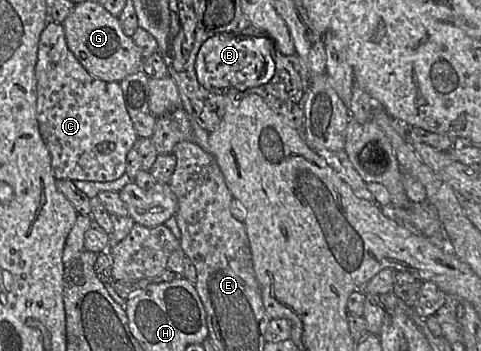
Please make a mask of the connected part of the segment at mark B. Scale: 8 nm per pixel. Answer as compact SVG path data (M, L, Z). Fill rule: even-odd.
M220 34L201 46L195 62L196 75L199 83L210 92L244 92L273 79L276 72L274 57L277 54L281 53L269 37Z

